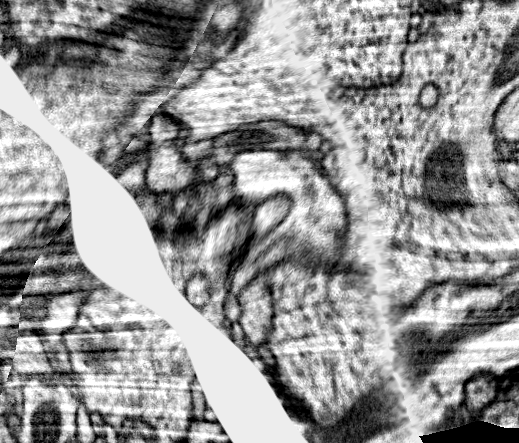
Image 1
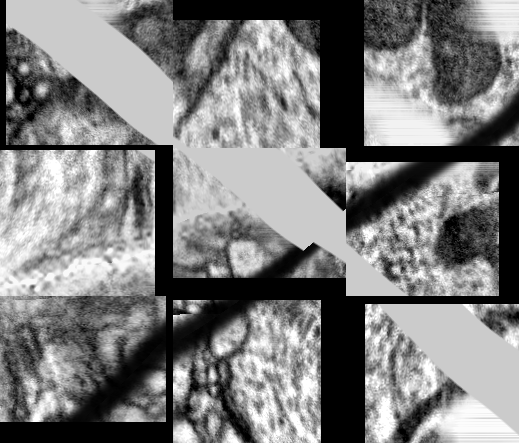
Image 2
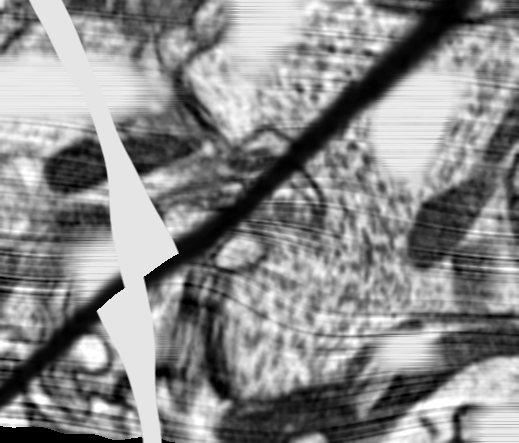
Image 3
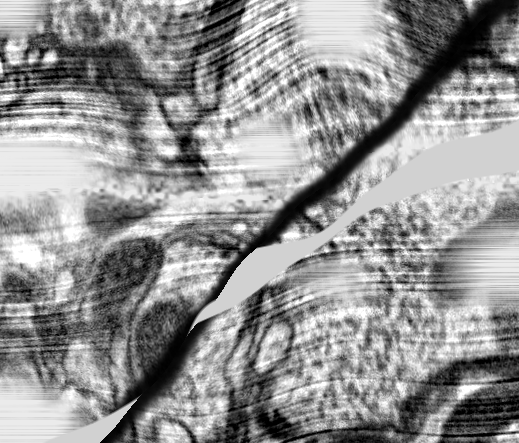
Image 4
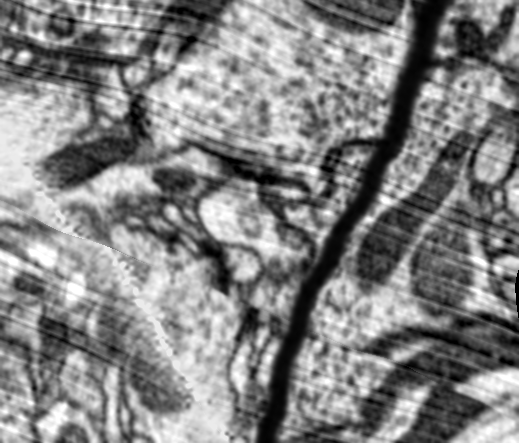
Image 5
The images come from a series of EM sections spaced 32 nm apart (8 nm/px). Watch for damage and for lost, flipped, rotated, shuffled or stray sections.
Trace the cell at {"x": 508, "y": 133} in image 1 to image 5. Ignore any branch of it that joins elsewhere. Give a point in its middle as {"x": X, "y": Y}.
{"x": 494, "y": 157}

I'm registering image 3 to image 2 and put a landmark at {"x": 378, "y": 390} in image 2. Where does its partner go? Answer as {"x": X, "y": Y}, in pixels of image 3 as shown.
{"x": 351, "y": 316}

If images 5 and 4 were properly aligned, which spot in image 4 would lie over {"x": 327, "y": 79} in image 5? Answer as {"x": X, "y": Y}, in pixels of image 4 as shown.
{"x": 306, "y": 60}

